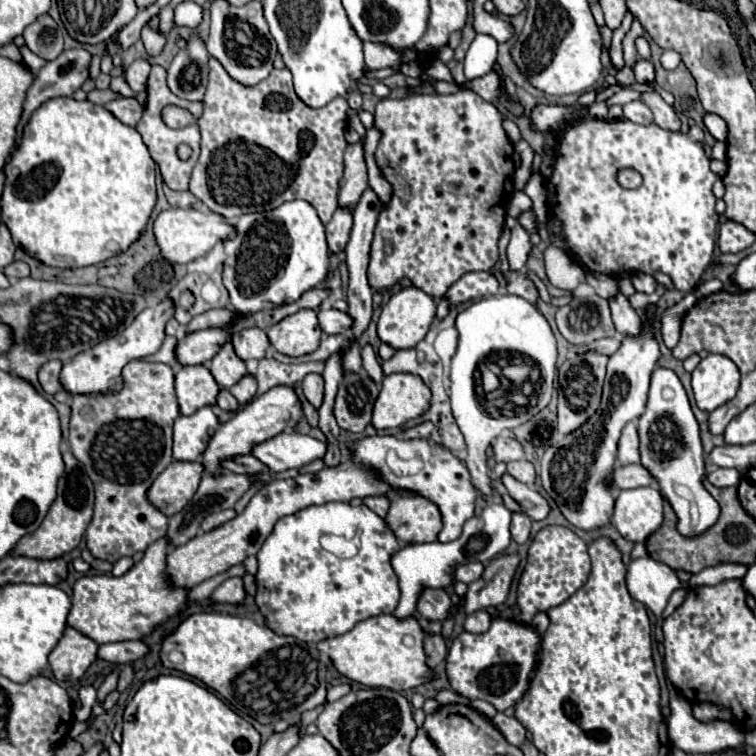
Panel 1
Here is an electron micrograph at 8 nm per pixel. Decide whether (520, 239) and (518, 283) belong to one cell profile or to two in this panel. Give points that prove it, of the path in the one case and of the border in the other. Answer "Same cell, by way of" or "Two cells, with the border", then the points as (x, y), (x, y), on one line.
Two cells, with the border (510, 231), (510, 241), (507, 247), (509, 267), (515, 271), (526, 273)

